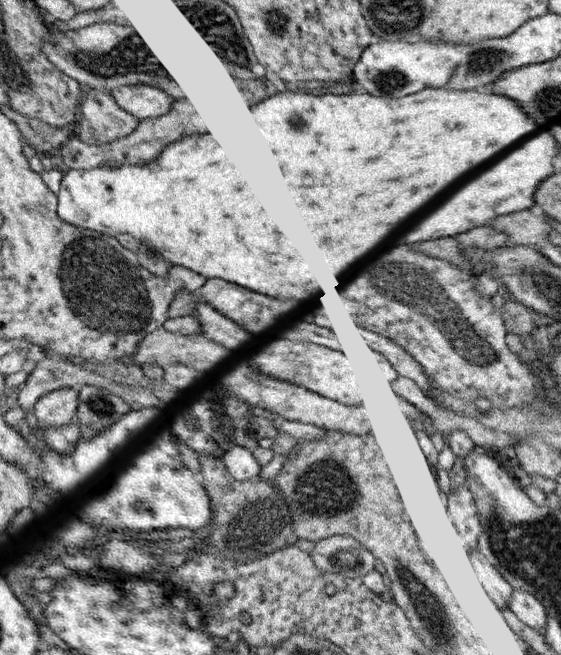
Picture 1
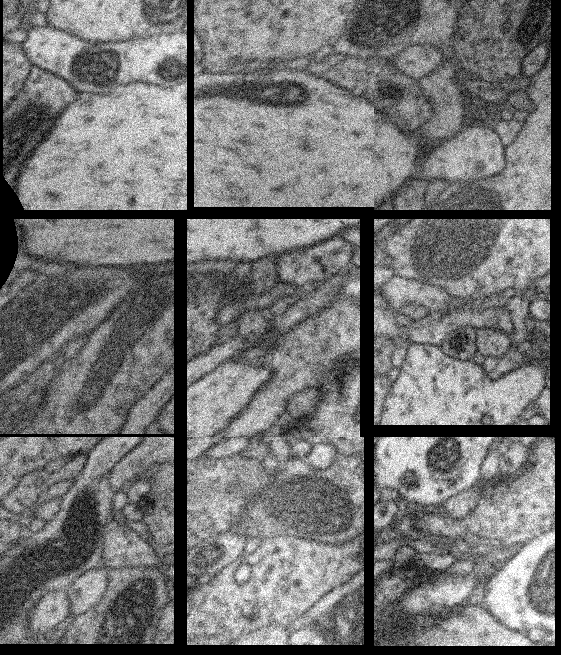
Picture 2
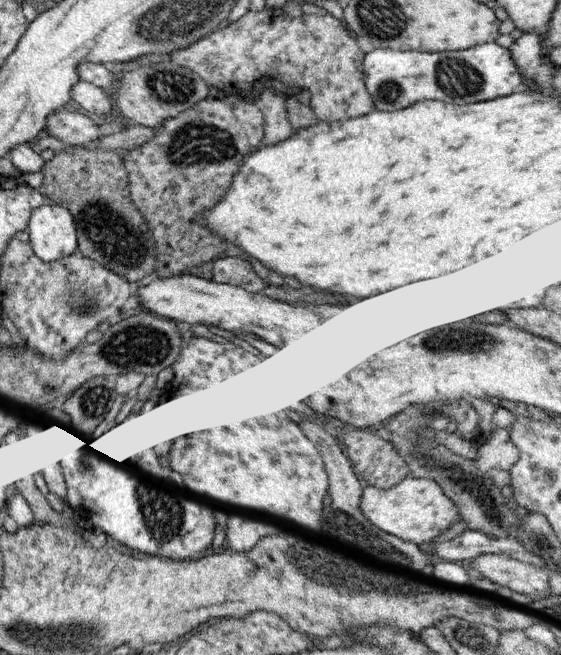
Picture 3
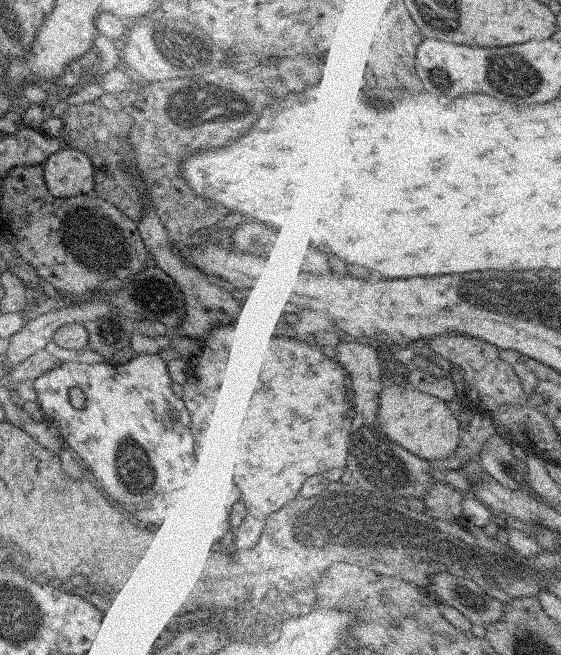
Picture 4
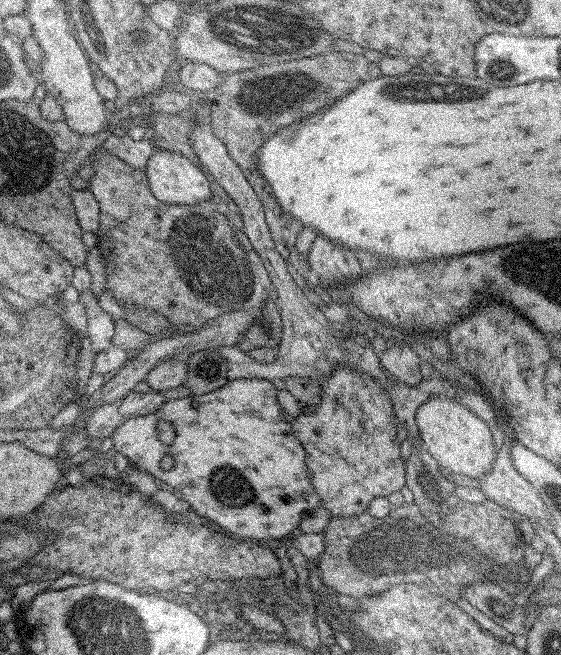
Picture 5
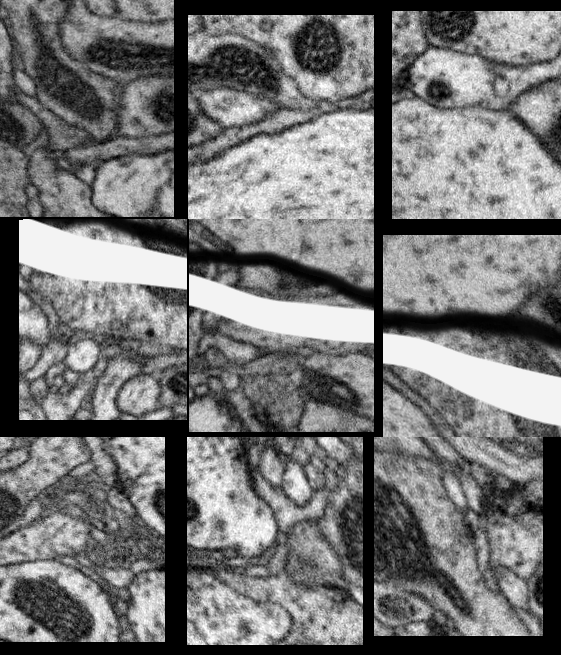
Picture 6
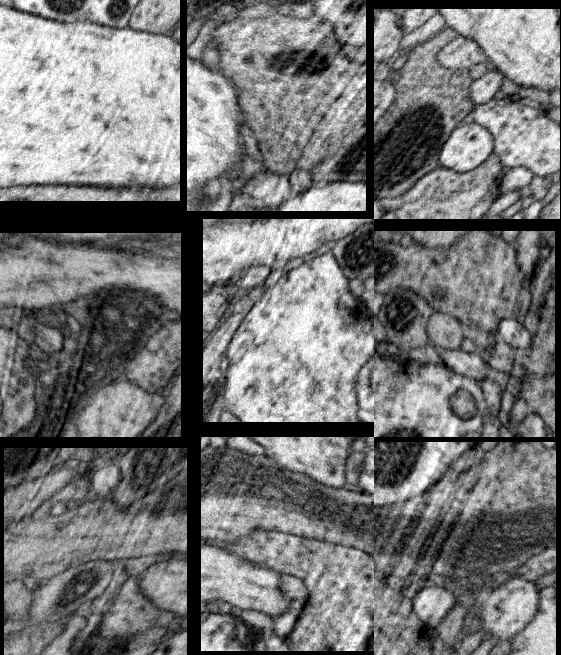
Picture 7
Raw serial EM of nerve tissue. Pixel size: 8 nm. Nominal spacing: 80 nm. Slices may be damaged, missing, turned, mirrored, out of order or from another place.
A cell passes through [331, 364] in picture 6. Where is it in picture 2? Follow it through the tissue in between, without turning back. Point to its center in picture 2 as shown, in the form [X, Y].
[211, 405]

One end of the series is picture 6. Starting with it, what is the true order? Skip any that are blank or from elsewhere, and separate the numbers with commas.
6, 1, 2, 5, 4, 3, 7

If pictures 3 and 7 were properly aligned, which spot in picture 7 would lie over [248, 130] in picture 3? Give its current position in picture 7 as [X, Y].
[244, 44]

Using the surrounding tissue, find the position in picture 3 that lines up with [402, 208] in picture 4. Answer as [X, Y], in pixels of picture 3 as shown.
[336, 234]

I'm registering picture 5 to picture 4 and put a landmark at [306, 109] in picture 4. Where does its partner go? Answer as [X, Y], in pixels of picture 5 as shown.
[391, 103]

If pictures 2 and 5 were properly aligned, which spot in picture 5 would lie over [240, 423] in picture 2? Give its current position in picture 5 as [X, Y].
[429, 457]

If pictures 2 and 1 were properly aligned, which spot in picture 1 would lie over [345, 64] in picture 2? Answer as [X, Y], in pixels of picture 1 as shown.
[252, 85]

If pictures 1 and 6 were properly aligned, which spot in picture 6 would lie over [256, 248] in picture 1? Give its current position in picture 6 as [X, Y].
[322, 238]

